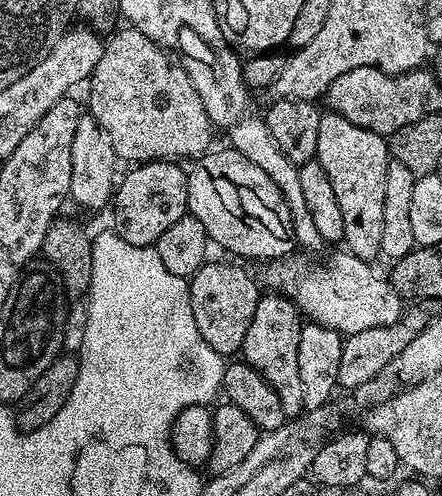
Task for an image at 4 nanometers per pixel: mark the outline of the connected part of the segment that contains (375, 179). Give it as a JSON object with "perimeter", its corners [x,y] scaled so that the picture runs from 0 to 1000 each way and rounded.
{"perimeter":[[[733,226],[726,258],[717,262],[713,323],[726,329],[726,337],[735,337],[735,353],[744,353],[744,371],[762,391],[762,411],[771,417],[771,435],[781,448],[774,492],[783,508],[808,514],[808,522],[819,526],[846,528],[862,512],[862,472],[871,452],[871,345],[880,323],[880,292],[869,270],[808,256],[808,248],[790,248],[790,240],[769,228]]]}

